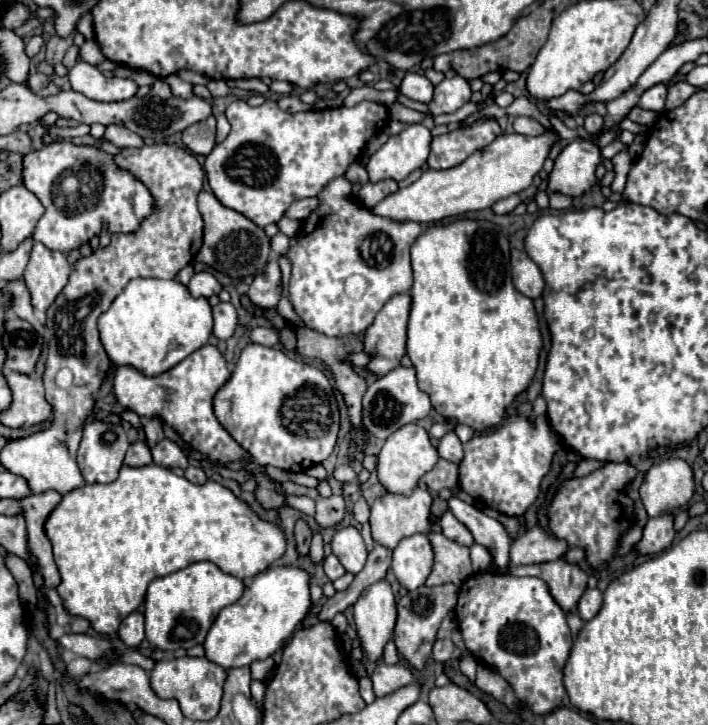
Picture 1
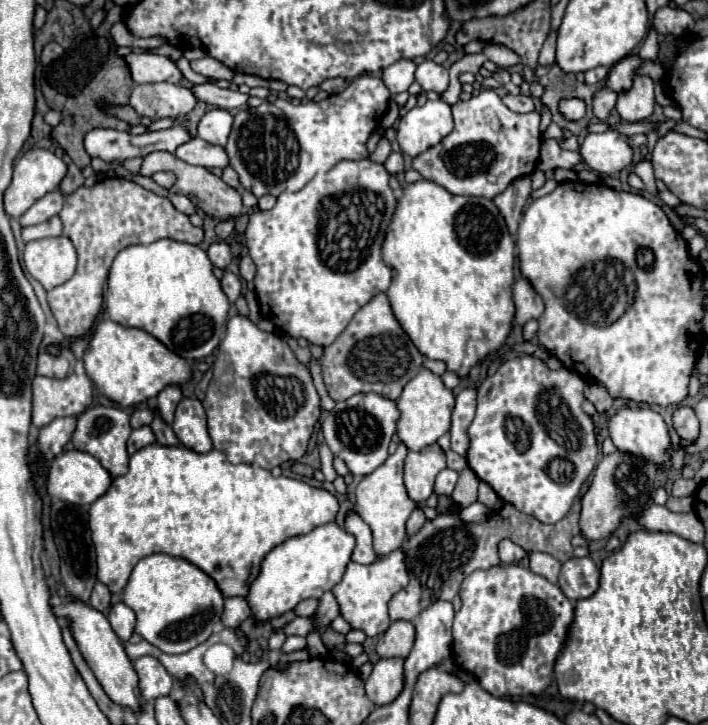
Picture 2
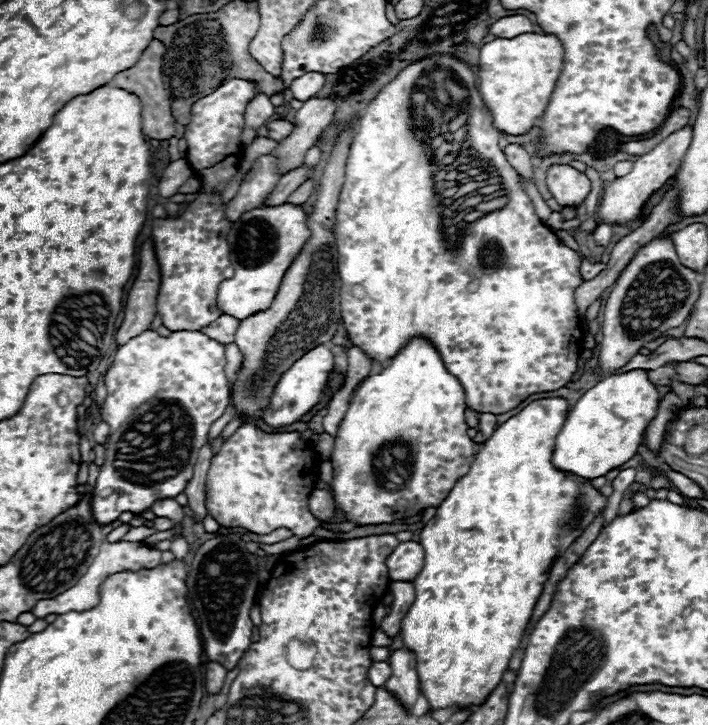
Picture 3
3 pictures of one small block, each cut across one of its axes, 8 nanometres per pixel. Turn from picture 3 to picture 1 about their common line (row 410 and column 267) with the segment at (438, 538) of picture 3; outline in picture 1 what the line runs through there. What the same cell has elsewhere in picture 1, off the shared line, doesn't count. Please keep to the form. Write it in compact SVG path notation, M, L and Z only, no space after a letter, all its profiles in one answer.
M148 464L144 468L122 466L118 480L110 484L84 484L68 492L46 522L46 534L54 546L62 584L58 594L70 614L90 620L98 634L116 634L124 616L142 602L148 584L154 578L172 574L194 562L214 562L222 572L244 580L270 568L286 550L286 536L278 524L262 520L248 502L214 480L192 484L168 468Z

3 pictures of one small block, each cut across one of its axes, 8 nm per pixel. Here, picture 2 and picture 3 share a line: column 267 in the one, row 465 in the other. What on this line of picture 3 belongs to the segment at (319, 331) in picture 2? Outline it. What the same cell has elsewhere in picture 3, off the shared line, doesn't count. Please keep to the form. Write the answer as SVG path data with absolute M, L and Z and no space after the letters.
M254 424L240 426L234 436L222 444L220 452L212 458L206 478L206 508L222 526L242 526L256 534L268 534L276 528L288 528L298 538L310 536L318 528L318 520L308 510L308 496L312 484L318 480L320 458L318 454L300 440L300 432L268 434L258 430Z

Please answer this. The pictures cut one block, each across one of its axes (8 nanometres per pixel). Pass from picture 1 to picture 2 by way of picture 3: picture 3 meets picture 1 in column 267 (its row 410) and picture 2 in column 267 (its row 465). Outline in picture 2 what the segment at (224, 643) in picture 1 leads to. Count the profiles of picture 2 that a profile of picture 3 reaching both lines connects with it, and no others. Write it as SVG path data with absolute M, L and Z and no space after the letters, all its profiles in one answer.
M334 522L318 526L310 534L290 538L280 546L272 548L272 552L264 556L260 572L252 580L246 596L254 622L256 624L270 622L272 618L278 618L284 612L294 610L298 602L306 598L320 598L326 590L332 590L342 580L352 550L354 550L354 536L344 532Z

